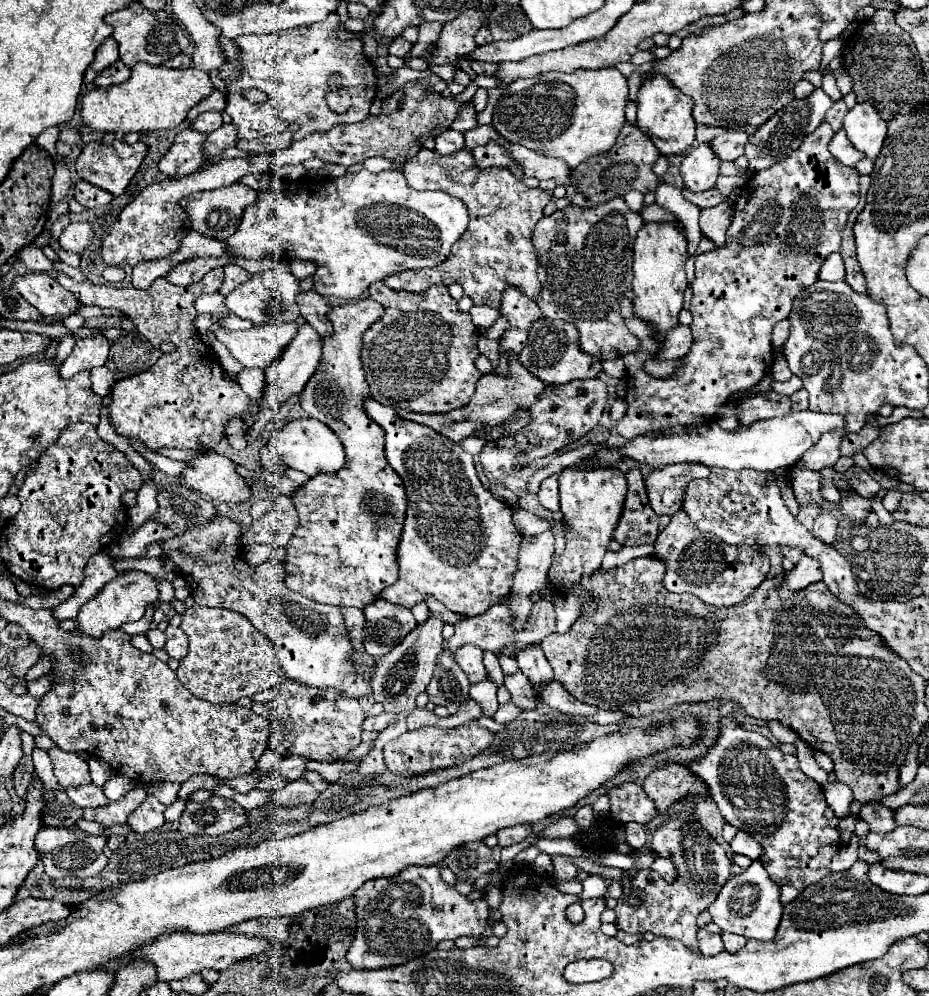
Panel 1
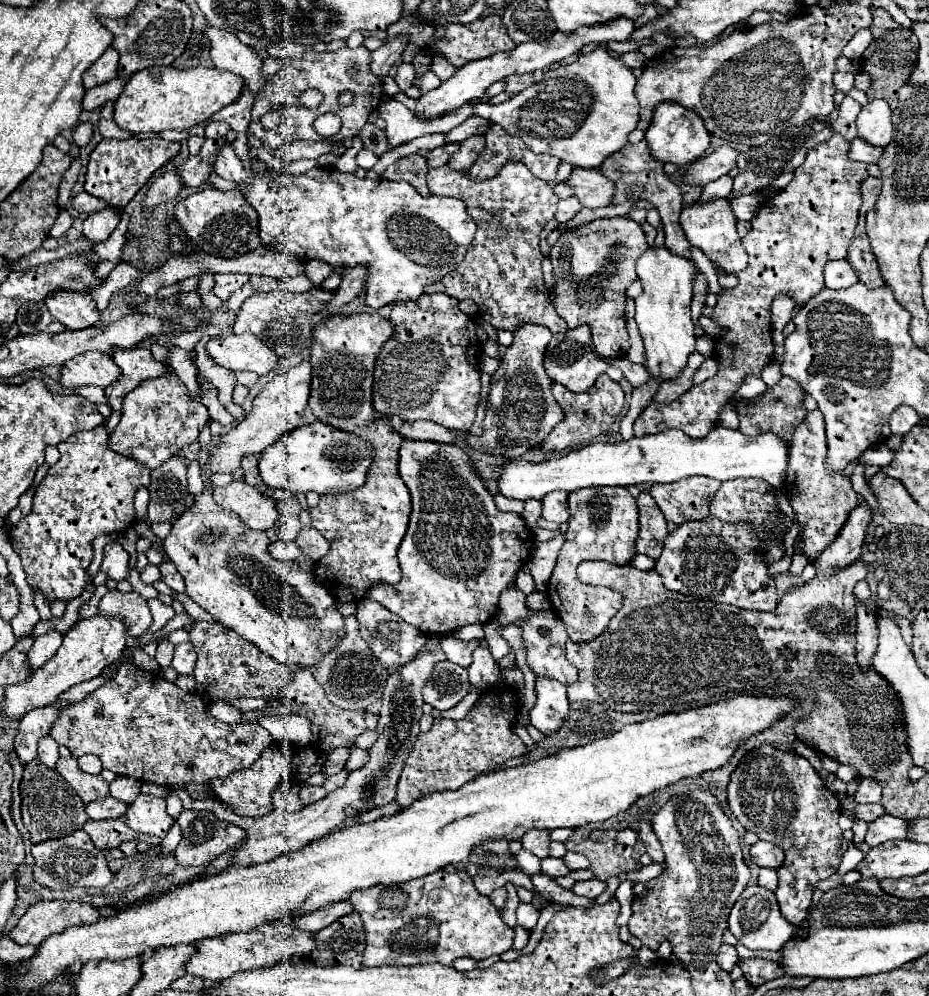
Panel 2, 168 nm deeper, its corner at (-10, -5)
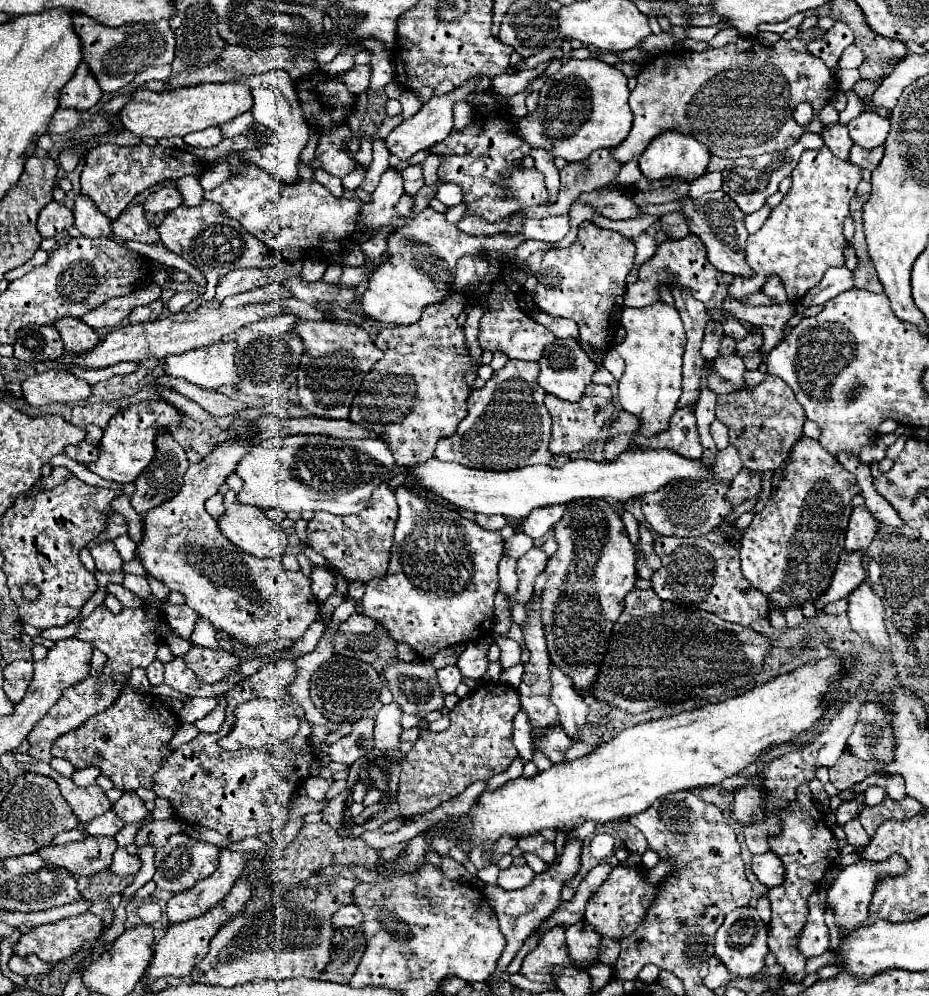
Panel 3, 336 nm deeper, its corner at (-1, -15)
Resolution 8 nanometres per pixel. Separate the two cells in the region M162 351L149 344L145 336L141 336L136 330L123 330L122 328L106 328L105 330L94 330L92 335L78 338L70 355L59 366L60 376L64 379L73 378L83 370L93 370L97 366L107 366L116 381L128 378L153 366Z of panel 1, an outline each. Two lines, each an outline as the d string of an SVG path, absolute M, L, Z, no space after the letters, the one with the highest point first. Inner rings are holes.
M106 328L102 331L109 342L109 359L105 366L113 372L116 381L145 372L162 355L162 351L136 330Z
M94 330L92 335L78 338L70 355L59 366L60 376L73 378L83 370L93 370L105 365L109 359L109 342L102 330Z

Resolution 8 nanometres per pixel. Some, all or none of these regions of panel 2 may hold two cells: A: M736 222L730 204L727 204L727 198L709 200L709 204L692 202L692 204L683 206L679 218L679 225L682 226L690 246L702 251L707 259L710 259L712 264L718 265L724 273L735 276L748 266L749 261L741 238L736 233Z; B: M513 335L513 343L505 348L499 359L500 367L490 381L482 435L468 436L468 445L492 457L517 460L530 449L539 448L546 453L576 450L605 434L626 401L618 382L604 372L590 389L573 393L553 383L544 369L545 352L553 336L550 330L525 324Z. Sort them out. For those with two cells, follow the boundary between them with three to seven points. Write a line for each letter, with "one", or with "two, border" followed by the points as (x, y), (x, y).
A: one
B: two, border (553, 383), (551, 392), (563, 412), (563, 416), (539, 447)

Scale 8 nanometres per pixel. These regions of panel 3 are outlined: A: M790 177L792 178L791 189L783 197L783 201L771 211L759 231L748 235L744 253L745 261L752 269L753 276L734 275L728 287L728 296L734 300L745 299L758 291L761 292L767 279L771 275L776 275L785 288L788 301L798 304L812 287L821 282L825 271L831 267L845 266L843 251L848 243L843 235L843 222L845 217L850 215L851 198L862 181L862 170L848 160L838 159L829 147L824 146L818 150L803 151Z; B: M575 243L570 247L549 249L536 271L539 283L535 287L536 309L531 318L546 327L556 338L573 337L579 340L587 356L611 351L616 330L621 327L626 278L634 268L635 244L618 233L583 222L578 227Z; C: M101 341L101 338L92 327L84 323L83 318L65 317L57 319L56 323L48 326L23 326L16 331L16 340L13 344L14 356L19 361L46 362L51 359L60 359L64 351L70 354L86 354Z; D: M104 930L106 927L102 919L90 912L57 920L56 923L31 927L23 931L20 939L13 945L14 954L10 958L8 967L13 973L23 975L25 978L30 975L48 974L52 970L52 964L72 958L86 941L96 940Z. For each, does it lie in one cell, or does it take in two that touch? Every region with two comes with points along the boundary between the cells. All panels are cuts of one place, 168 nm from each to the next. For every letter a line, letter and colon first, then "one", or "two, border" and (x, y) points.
A: one
B: two, border (536, 308), (558, 317), (570, 318), (578, 329), (578, 339)
C: two, border (51, 326), (58, 333), (64, 350)
D: two, border (13, 954), (19, 956), (31, 953), (36, 954), (51, 964)

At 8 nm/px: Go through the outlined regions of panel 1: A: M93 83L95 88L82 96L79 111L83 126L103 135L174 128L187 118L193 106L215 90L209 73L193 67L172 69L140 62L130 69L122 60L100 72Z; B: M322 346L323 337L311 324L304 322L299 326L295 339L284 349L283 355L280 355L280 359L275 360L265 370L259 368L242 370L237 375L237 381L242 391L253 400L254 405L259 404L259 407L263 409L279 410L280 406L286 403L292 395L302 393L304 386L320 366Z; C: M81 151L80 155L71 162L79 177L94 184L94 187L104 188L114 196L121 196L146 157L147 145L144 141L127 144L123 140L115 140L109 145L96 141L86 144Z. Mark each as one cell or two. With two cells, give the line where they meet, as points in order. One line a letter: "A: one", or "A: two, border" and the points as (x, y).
A: two, border (131, 69), (128, 78), (119, 83), (95, 86)
B: two, border (265, 370), (266, 384), (259, 404)
C: one

